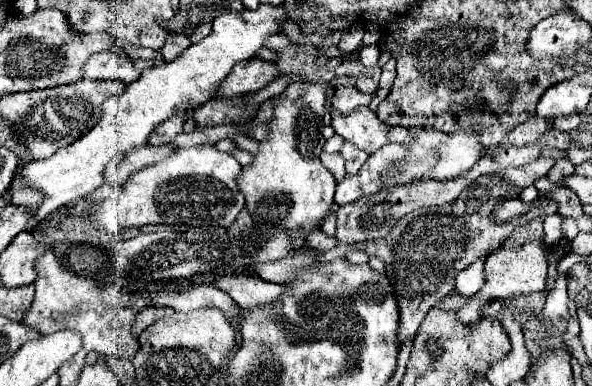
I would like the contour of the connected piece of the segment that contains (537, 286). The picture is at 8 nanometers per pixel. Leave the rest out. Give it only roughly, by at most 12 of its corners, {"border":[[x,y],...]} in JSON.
{"border":[[539,241],[499,247],[484,263],[485,285],[457,311],[463,325],[493,299],[545,289]]}

